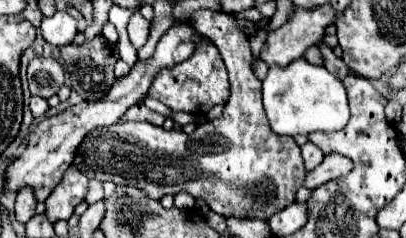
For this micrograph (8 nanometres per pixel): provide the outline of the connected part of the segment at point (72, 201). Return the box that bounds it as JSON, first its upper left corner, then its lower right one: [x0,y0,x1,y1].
[45,166,87,222]

